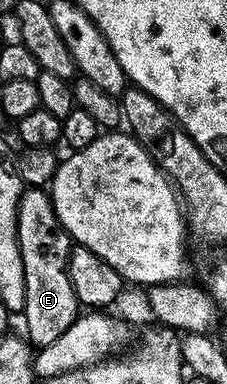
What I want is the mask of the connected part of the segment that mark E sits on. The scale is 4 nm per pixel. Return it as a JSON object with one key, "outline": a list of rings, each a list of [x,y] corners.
{"outline":[[[28,188],[20,197],[16,239],[22,256],[24,277],[23,333],[33,347],[43,348],[52,344],[62,332],[70,328],[82,310],[80,301],[74,296],[74,284],[70,284],[68,271],[74,243],[58,220],[51,193],[47,189]]]}

